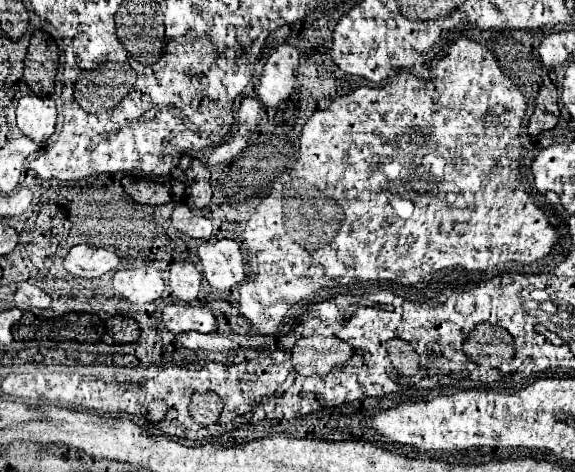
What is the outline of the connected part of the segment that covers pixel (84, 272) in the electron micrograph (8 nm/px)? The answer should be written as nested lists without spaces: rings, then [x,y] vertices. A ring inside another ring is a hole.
[[[88,244],[74,246],[64,258],[64,268],[80,278],[100,278],[106,272],[116,270],[118,264],[120,258],[114,252]]]

